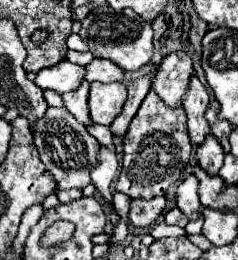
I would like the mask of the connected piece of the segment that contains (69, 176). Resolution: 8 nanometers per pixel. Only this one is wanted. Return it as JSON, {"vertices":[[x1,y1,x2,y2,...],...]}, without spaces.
{"vertices":[[47,107,45,115,33,125,33,137,35,147,39,149,39,159,55,177,59,189,83,189,91,183,89,173,97,165,99,143,87,133,85,125,81,125,71,117,71,113,67,113,65,107]]}

